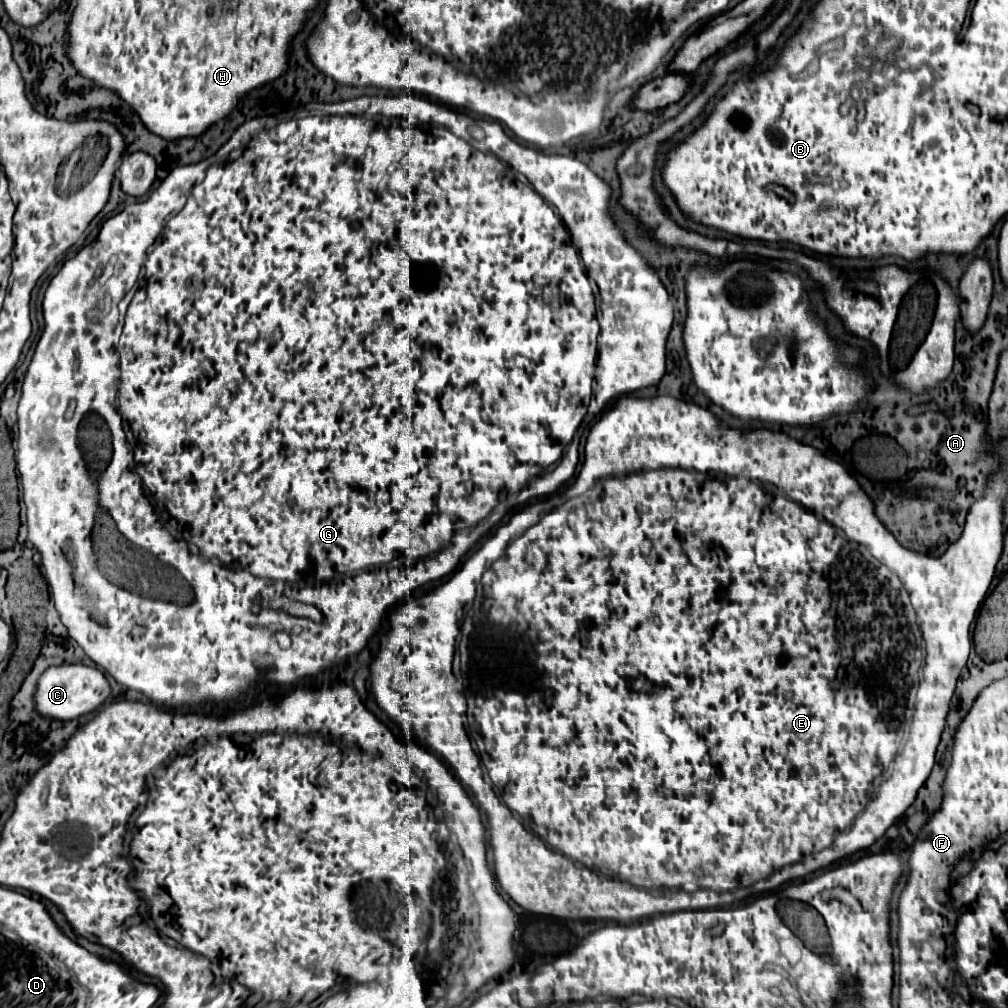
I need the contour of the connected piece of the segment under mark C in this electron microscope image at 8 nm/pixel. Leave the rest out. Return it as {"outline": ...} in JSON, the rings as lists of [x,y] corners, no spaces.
{"outline":[[[59,665],[59,667],[49,667],[39,677],[33,701],[35,701],[35,711],[41,717],[71,721],[75,717],[95,711],[109,697],[109,693],[111,693],[109,683],[99,669],[87,665]]]}

